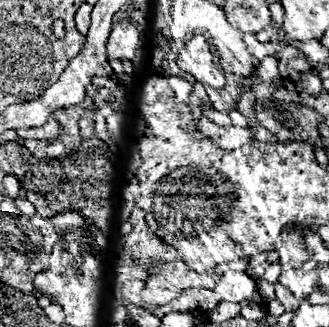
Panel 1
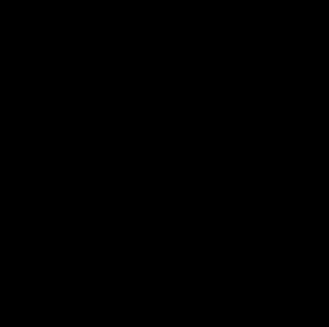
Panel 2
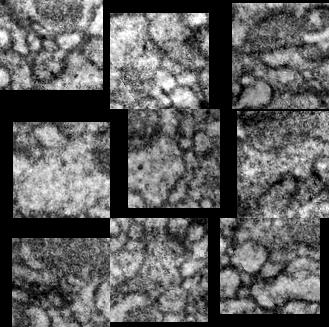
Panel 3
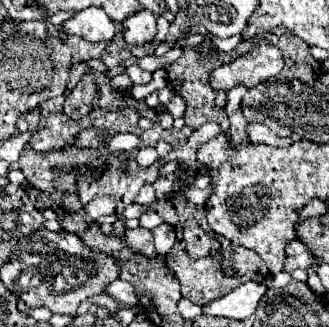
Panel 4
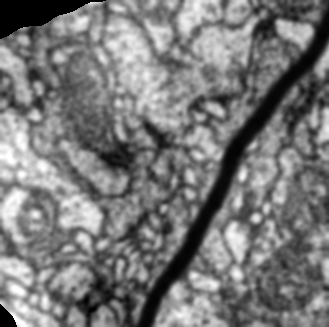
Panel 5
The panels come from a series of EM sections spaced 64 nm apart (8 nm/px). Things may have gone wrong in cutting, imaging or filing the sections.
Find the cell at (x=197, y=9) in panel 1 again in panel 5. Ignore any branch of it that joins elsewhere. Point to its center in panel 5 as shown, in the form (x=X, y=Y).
(x=24, y=217)

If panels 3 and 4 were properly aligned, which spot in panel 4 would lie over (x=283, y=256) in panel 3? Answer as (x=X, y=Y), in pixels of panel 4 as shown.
(x=61, y=24)

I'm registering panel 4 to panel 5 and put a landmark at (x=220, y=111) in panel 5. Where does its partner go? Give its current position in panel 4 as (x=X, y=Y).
(x=205, y=196)

